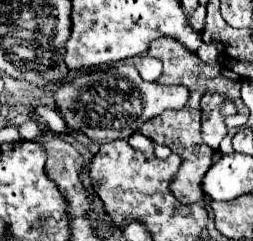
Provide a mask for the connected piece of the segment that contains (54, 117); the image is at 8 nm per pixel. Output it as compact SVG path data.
M39 105L35 108L35 112L44 119L47 126L53 132L64 133L66 131L65 121L56 110Z

